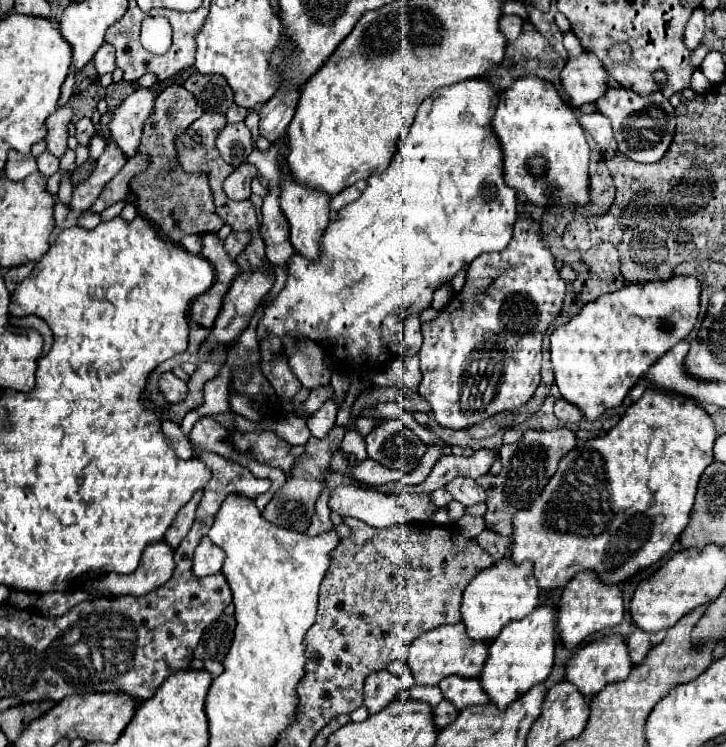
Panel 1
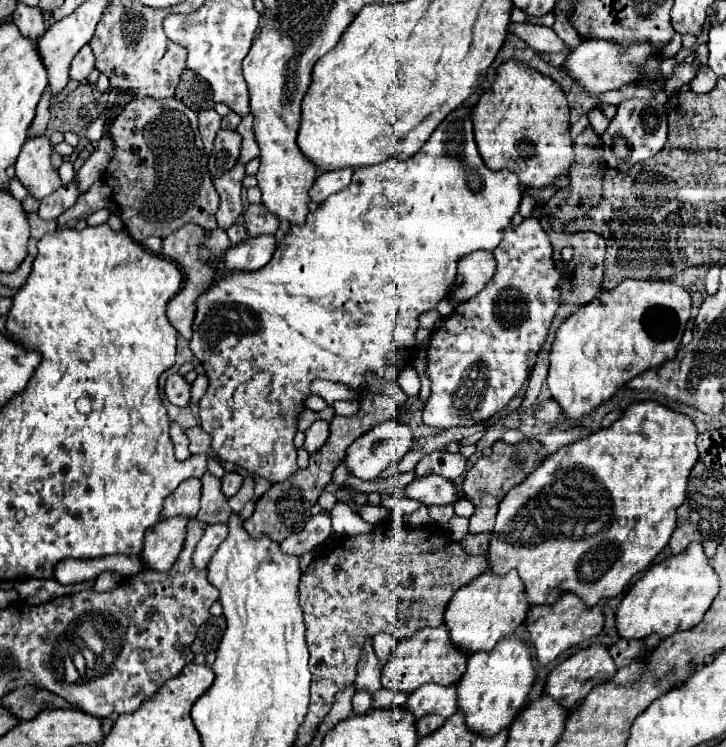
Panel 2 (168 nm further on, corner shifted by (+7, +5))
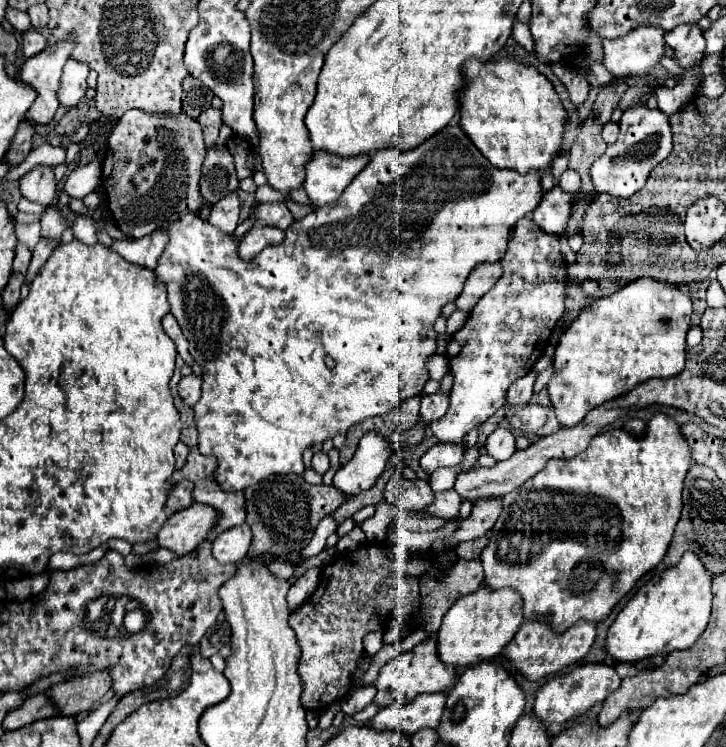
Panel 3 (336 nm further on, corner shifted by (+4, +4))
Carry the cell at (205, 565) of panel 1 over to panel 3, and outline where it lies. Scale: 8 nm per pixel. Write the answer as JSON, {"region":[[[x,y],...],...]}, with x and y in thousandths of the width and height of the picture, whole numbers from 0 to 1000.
{"region":[[[340,701],[315,707],[293,723],[293,747],[302,755],[332,752],[340,744],[343,728],[346,728],[346,710],[340,707]]]}

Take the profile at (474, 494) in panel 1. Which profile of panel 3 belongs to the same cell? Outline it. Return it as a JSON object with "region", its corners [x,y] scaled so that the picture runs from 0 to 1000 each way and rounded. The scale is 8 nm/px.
{"region":[[[541,635],[533,645],[530,667],[550,683],[583,683],[599,669],[599,659],[583,640],[561,643],[552,635]]]}

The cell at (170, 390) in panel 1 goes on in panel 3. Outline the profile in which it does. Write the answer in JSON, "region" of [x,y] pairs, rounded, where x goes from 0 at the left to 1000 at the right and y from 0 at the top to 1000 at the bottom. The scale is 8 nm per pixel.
{"region":[[[269,501],[249,506],[244,514],[244,525],[258,544],[266,544],[277,533],[277,506]]]}

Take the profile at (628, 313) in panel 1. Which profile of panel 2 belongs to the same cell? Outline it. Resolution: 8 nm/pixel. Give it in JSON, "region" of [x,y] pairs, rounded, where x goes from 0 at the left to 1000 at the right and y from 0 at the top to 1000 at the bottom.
{"region":[[[857,376],[843,390],[829,390],[818,403],[799,411],[785,427],[766,443],[766,454],[758,470],[755,521],[771,539],[771,548],[785,561],[802,561],[813,556],[824,542],[837,537],[851,521],[884,497],[909,491],[920,481],[928,481],[945,432],[950,427],[950,392],[926,376]]]}

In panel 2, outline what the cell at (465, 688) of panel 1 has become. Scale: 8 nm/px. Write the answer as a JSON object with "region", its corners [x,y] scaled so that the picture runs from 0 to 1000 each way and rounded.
{"region":[[[584,917],[565,928],[556,941],[556,949],[567,952],[573,963],[601,954],[609,960],[620,960],[628,954],[628,920],[612,917]]]}

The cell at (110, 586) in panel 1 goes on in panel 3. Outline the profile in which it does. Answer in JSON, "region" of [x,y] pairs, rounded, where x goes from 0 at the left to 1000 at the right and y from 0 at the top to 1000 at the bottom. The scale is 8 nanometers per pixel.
{"region":[[[266,672],[260,680],[241,685],[219,710],[216,728],[233,734],[244,747],[266,739],[285,720],[296,701],[296,683]]]}

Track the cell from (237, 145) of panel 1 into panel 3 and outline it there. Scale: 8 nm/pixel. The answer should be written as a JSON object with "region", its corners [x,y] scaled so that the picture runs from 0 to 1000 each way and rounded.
{"region":[[[296,195],[285,201],[274,249],[277,249],[280,265],[291,276],[299,273],[310,260],[329,252],[329,244],[324,236],[324,217],[313,195]]]}

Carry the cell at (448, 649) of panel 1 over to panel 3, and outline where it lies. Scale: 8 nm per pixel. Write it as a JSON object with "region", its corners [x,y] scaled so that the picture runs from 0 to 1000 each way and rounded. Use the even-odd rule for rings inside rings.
{"region":[[[588,854],[585,859],[574,862],[566,873],[552,873],[541,884],[536,884],[517,913],[519,932],[517,942],[536,945],[536,942],[561,942],[580,926],[613,926],[629,913],[629,900],[624,889],[613,889],[602,874],[602,858]],[[577,873],[594,873],[594,876],[577,876]]]}

